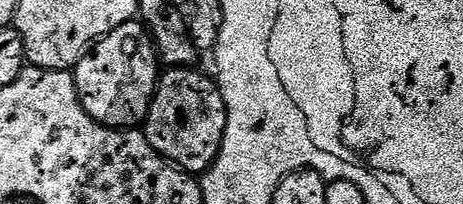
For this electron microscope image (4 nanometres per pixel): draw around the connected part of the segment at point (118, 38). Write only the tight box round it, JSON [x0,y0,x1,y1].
[74,22,161,128]

